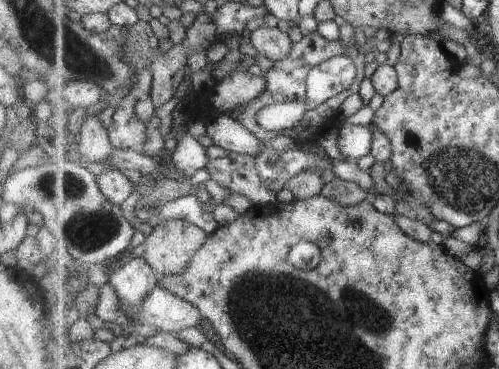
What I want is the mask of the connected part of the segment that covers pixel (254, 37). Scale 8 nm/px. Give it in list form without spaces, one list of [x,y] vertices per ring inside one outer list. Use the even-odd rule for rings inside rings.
[[[278,27],[256,29],[251,34],[251,42],[260,53],[276,63],[288,58],[295,45],[290,34]]]

